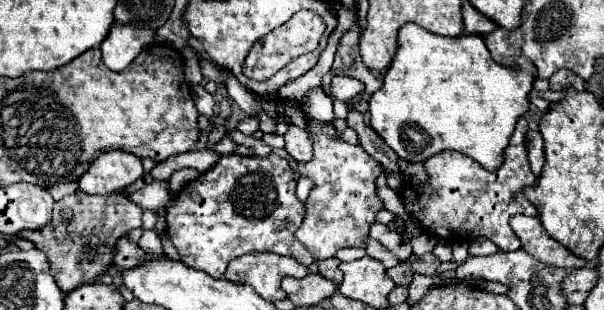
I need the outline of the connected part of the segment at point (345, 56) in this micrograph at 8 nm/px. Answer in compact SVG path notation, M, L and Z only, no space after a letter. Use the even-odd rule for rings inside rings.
M360 18L354 22L354 26L348 32L342 34L332 72L334 76L352 76L364 82L368 86L368 94L374 94L382 86L382 80L374 78L370 70L362 64L360 54L358 54L358 36L360 36Z

